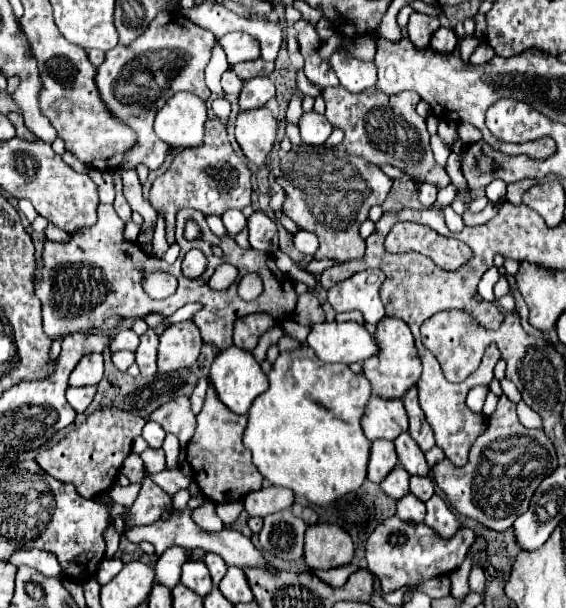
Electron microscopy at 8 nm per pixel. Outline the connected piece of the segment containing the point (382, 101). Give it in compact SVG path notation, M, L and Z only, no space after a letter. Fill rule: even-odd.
M338 85L324 89L322 97L326 101L326 119L346 133L342 145L348 153L364 157L366 161L394 165L404 175L408 175L416 183L416 187L420 187L422 183L432 183L438 189L450 185L448 173L432 157L426 123L416 113L416 105L420 101L416 93L402 91L396 95L386 95L378 89L350 93L342 85Z

